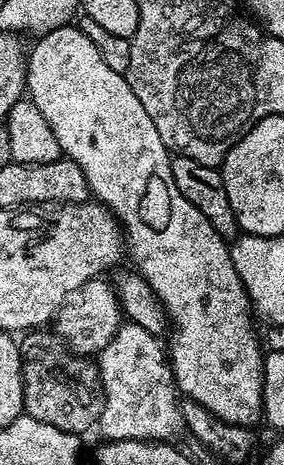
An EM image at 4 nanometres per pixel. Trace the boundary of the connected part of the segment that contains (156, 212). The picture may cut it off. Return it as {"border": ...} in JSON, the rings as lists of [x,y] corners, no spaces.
{"border":[[[67,26],[39,35],[35,40],[38,41],[35,42],[34,48],[32,44],[26,61],[28,99],[36,106],[36,110],[40,110],[40,114],[44,114],[48,126],[52,126],[52,134],[56,134],[56,142],[60,142],[62,156],[76,162],[76,166],[80,166],[80,170],[84,170],[84,178],[88,178],[91,197],[97,203],[106,205],[114,219],[118,221],[125,247],[128,249],[128,260],[130,256],[131,262],[135,264],[131,265],[139,276],[146,279],[148,286],[158,296],[158,301],[162,303],[162,309],[166,312],[169,327],[172,329],[169,333],[169,336],[171,335],[170,344],[168,340],[168,359],[179,393],[187,400],[194,400],[205,412],[212,413],[224,422],[235,424],[241,428],[254,426],[257,420],[263,419],[262,366],[264,348],[260,343],[260,336],[254,333],[255,317],[252,315],[252,305],[240,282],[240,276],[236,274],[236,266],[230,257],[227,241],[212,226],[212,222],[208,222],[208,218],[204,218],[204,214],[200,214],[200,210],[196,210],[196,206],[192,206],[192,202],[188,202],[188,198],[184,198],[184,194],[180,194],[180,190],[176,190],[176,182],[172,182],[172,170],[170,169],[172,156],[164,146],[164,142],[160,142],[160,134],[156,131],[156,125],[152,123],[152,118],[148,118],[148,113],[144,111],[140,98],[136,98],[136,94],[132,94],[132,86],[128,86],[125,75],[112,70],[112,66],[108,66],[108,62],[104,62],[104,58],[100,58],[100,50],[96,50],[96,46],[92,46],[92,38],[88,38],[88,34],[81,32],[77,26]]]}

